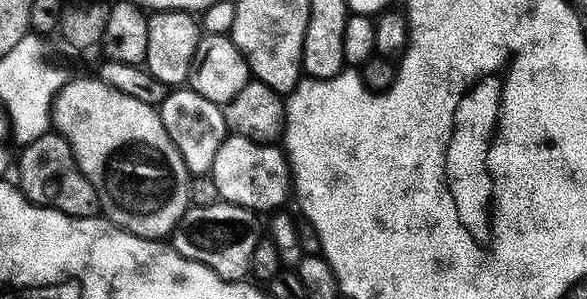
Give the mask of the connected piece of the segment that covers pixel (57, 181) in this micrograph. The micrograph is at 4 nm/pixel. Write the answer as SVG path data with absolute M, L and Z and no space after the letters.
M49 133L38 137L38 141L23 144L21 155L18 155L18 186L31 203L39 207L56 207L62 213L79 219L93 218L101 210L102 199L86 177L76 161L72 145L59 133Z

